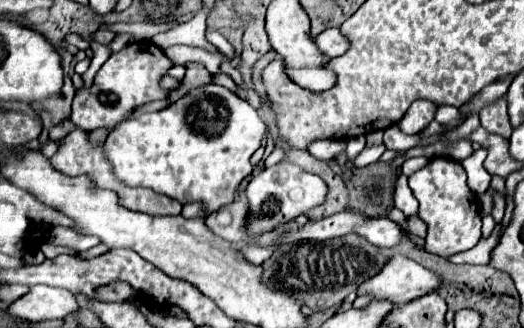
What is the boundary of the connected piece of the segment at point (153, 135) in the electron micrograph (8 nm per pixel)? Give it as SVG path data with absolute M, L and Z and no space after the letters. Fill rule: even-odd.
M206 85L168 109L142 113L118 125L106 137L104 153L114 165L114 175L126 185L148 187L182 205L202 203L206 213L214 213L234 201L240 183L252 173L250 157L260 147L264 133L266 125L248 101L222 85Z

